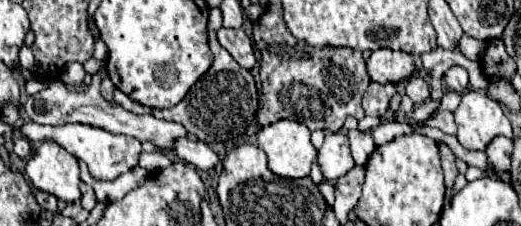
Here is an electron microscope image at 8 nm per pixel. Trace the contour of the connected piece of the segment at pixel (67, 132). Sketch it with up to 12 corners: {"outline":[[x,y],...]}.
{"outline":[[28,123],[32,141],[56,141],[98,181],[138,165],[142,143],[88,125]]}

